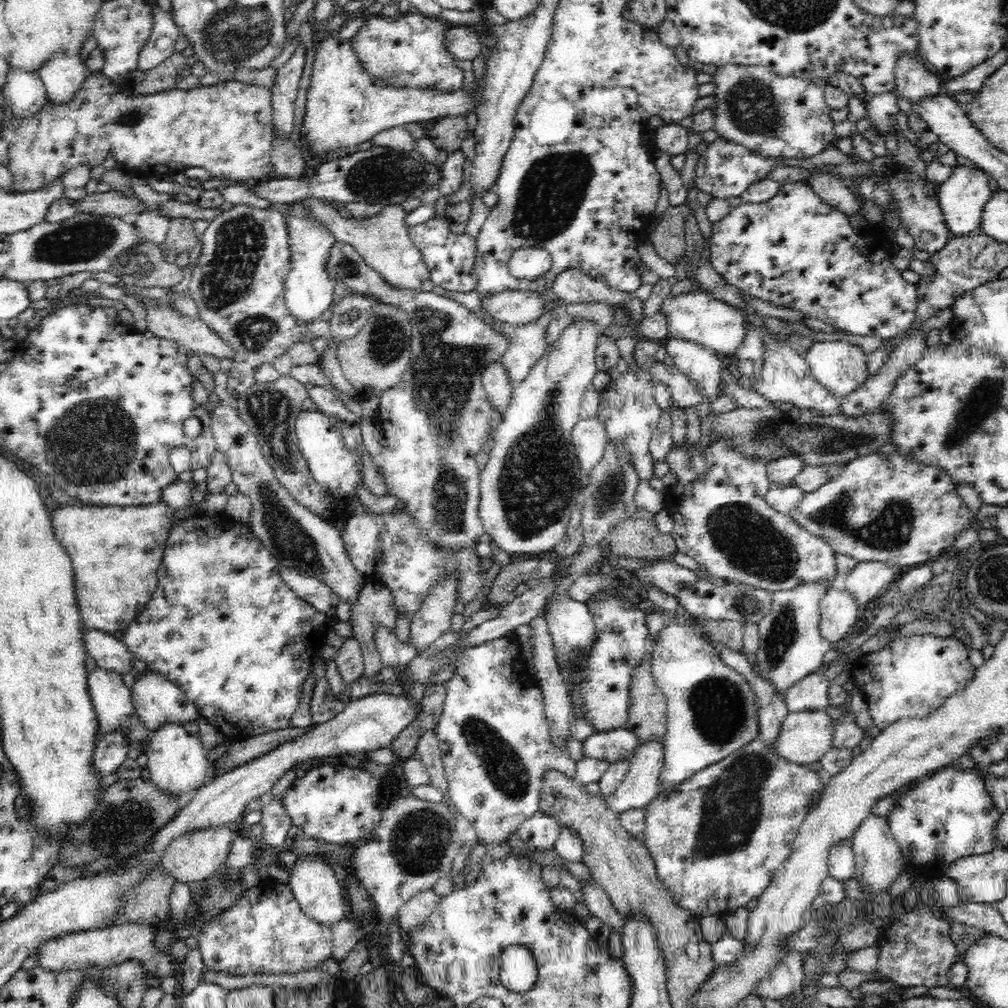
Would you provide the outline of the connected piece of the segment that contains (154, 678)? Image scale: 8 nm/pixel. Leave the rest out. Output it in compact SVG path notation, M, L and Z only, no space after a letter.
M146 670L140 674L131 693L136 713L150 732L155 731L165 720L185 723L200 717L196 705L186 698L182 689L159 671Z

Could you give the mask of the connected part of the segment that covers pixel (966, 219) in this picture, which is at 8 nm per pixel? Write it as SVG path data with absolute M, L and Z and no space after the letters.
M956 165L952 168L948 180L939 187L939 203L945 224L948 225L951 241L956 237L968 237L981 228L982 214L986 202L990 200L993 192L990 189L990 176L979 167Z

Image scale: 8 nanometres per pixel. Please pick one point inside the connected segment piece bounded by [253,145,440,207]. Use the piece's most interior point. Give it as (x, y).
(372, 175)

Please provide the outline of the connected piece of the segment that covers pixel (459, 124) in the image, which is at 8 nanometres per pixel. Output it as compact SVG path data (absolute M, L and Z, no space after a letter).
M446 117L437 119L432 130L426 131L426 136L430 138L439 150L453 153L460 150L462 141L466 138L466 117Z

